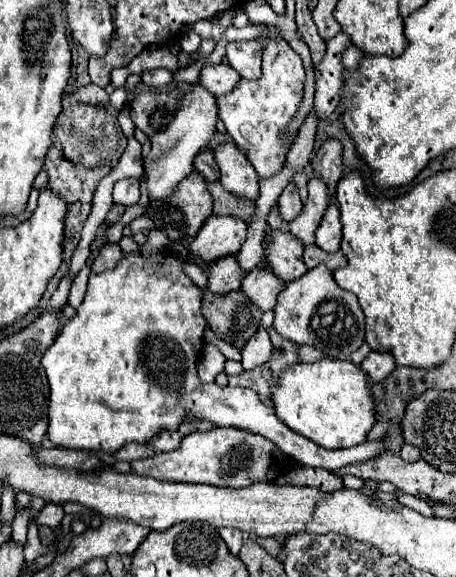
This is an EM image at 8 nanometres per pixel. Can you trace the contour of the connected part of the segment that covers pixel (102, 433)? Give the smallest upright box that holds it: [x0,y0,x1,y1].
[42,253,382,471]

